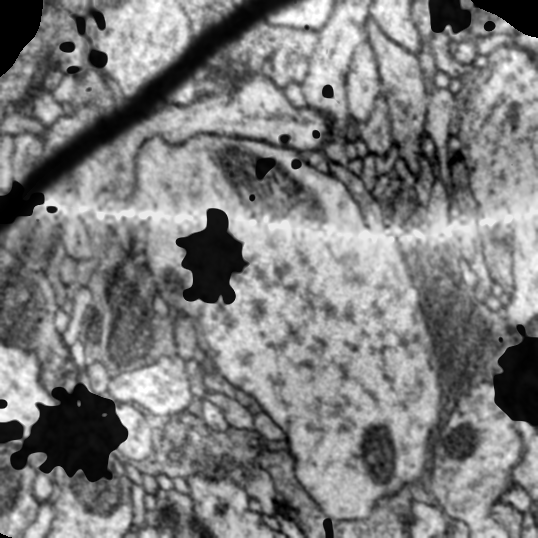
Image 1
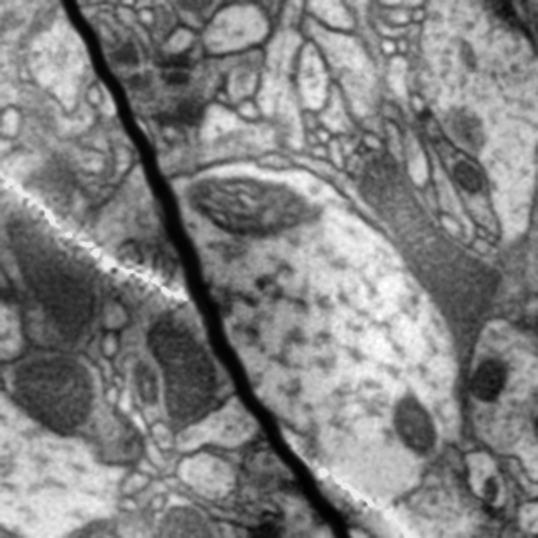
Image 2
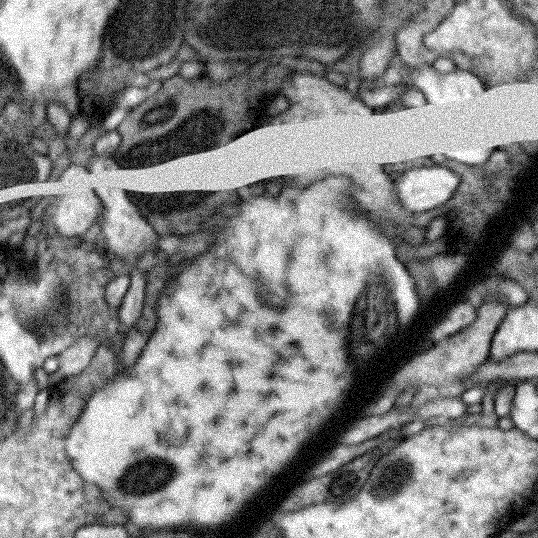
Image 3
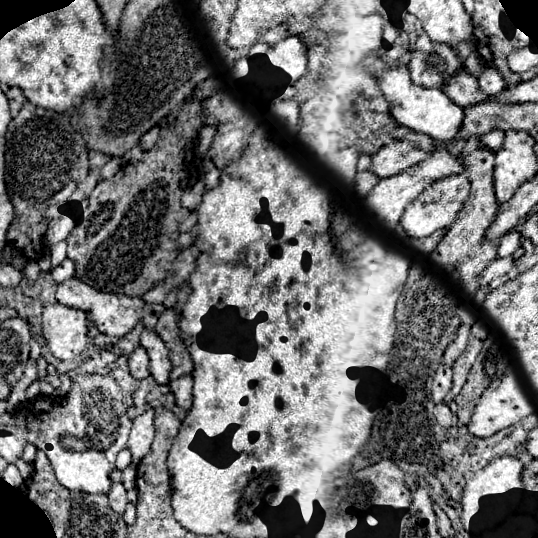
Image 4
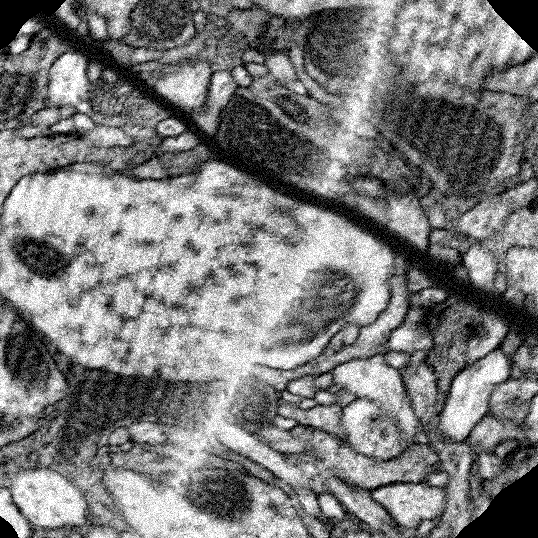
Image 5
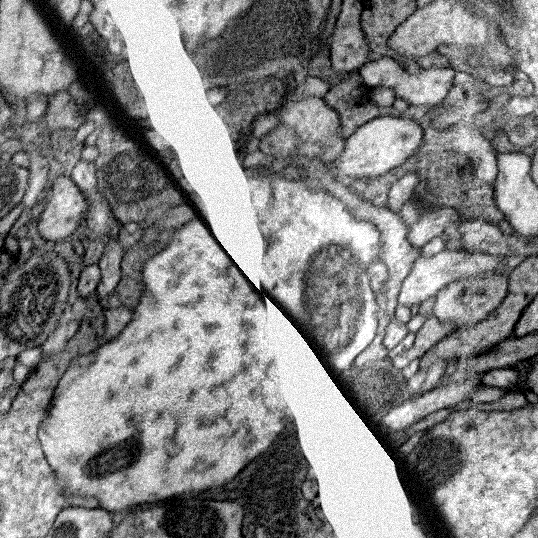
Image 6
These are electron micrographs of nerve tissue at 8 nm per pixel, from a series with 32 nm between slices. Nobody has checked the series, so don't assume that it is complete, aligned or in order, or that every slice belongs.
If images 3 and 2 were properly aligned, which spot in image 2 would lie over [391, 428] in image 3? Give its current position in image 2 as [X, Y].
[414, 124]

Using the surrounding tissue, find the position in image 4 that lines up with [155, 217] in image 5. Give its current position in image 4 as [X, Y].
[232, 383]

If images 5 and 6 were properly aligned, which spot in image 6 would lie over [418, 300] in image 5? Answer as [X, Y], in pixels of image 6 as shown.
[397, 202]

